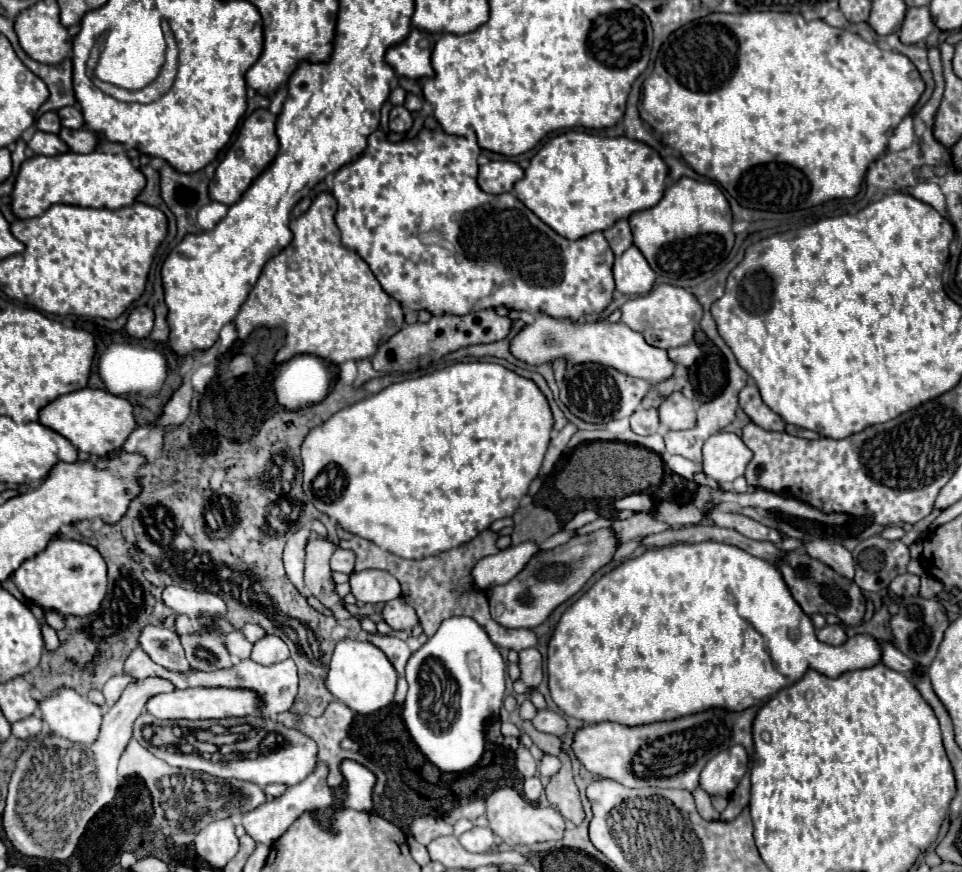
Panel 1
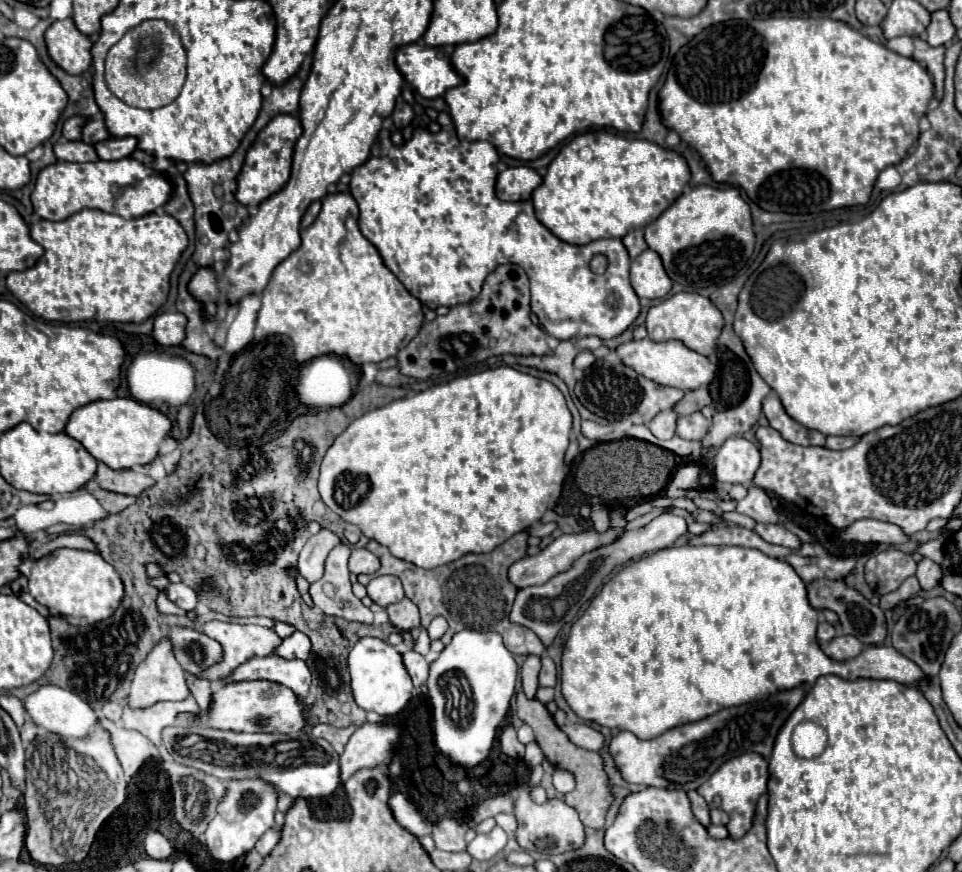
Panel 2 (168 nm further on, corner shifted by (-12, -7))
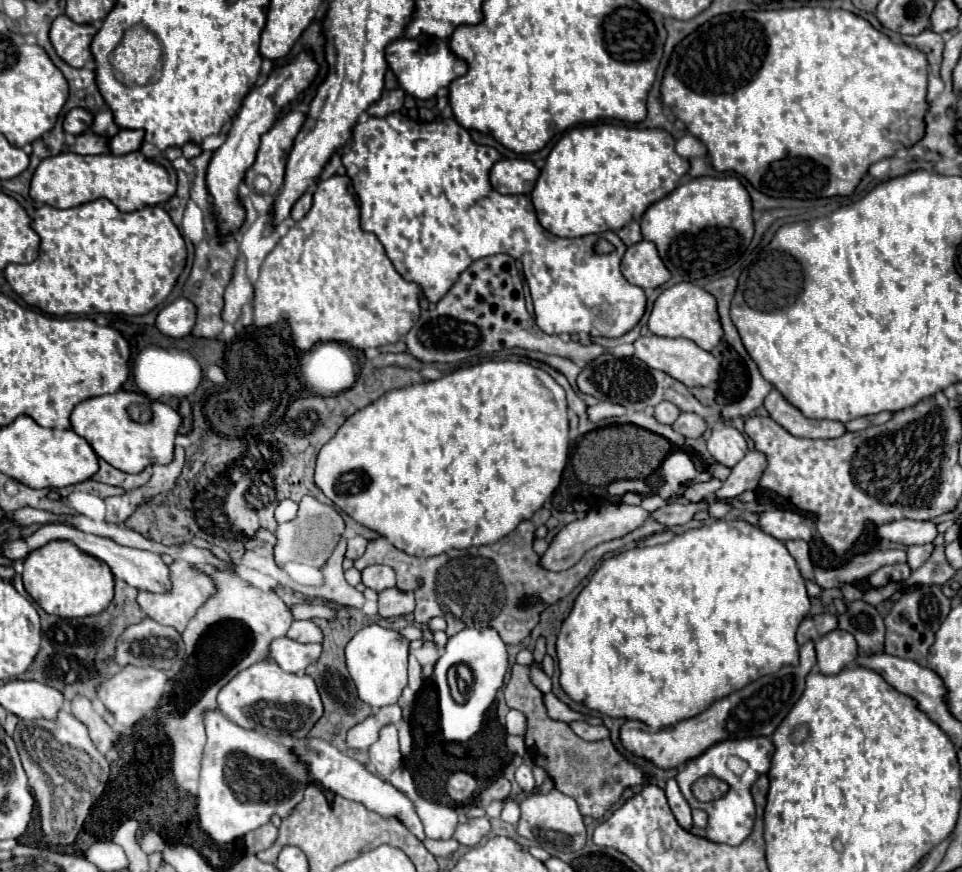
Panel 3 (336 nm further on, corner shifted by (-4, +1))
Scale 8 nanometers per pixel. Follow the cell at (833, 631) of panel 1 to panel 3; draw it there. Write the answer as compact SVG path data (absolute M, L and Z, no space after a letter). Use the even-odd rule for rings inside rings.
M834 629L816 641L816 655L820 671L826 675L836 675L856 659L858 645L850 633Z

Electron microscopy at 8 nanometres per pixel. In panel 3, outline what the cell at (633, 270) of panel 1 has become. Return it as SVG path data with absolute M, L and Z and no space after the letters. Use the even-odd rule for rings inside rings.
M640 241L626 249L622 257L622 275L642 289L660 287L670 279L670 271L664 267L656 245L650 241Z

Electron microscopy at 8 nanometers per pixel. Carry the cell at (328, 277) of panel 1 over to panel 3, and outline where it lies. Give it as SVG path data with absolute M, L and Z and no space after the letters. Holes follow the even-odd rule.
M332 175L330 179L318 181L312 209L288 229L264 259L260 277L254 283L254 325L266 327L286 321L292 329L296 347L302 351L320 341L340 341L354 349L382 347L400 341L412 329L420 315L418 293L420 289L414 283L404 281L398 275L376 235L362 231L358 221L358 201L350 179L346 175Z

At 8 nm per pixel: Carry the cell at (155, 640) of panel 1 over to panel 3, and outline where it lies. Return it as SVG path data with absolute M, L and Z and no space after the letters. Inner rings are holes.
M218 709L204 711L204 725L206 725L208 741L204 747L200 789L198 789L198 803L196 803L196 815L198 815L198 823L200 823L202 831L206 831L208 837L216 845L226 845L262 825L266 825L272 815L286 817L288 813L292 813L292 809L302 801L302 791L312 781L310 781L304 765L296 759L296 755L292 755L290 747L286 747L278 741L272 741L268 737L262 737L256 731L238 727L228 717L224 717Z

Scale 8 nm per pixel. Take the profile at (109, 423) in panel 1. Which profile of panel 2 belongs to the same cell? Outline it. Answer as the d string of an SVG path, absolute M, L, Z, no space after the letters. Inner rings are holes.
M130 397L94 401L84 407L78 407L66 425L66 433L70 437L78 439L92 457L106 463L114 471L152 463L160 455L160 445L166 441L170 431L172 421L164 413Z

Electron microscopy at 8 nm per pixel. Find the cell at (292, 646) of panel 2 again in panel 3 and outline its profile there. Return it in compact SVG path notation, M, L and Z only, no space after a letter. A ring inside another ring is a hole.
M294 621L290 625L286 637L296 639L298 643L320 643L322 631L316 627L314 621Z

